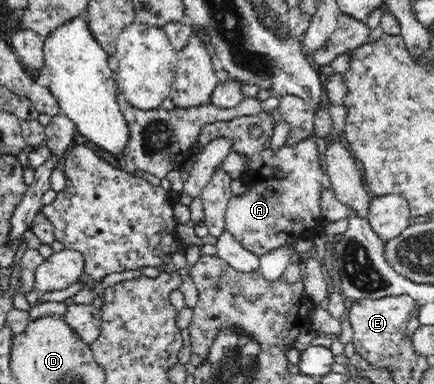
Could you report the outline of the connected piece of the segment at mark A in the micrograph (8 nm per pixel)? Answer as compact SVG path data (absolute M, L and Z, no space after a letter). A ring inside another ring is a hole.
M263 110L256 115L235 117L230 120L217 120L203 125L197 144L201 151L217 137L228 139L230 153L245 156L247 169L240 180L247 189L231 199L225 217L225 229L239 243L258 258L275 249L295 247L299 239L314 240L324 233L327 221L321 211L321 195L331 188L331 180L322 165L314 134L299 142L287 143L278 150L271 147L271 137L275 131L275 118L270 111ZM259 123L265 129L265 139L257 141L249 137L249 125Z

